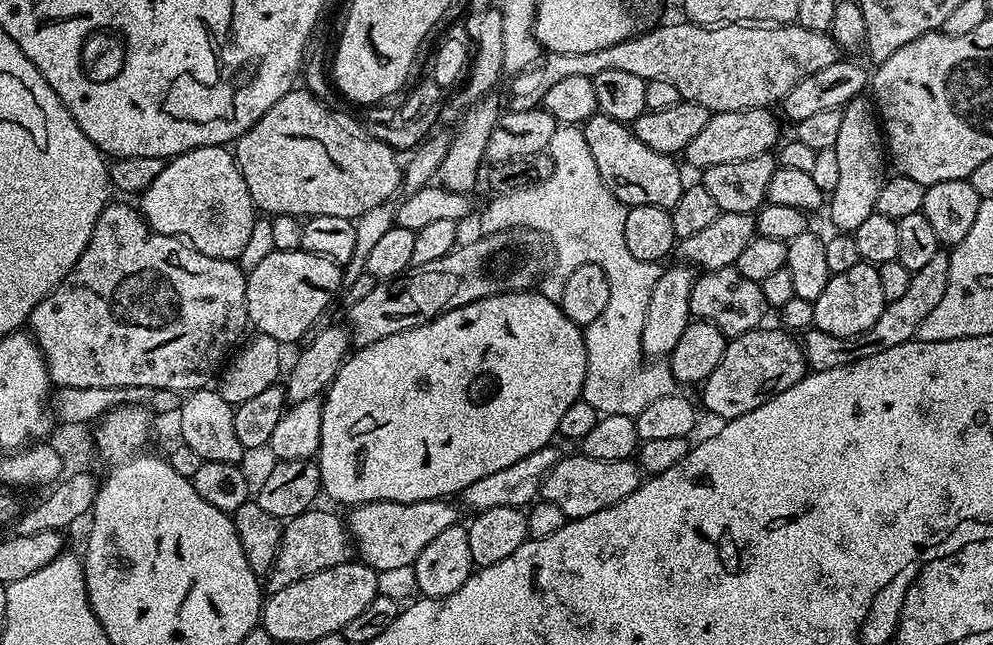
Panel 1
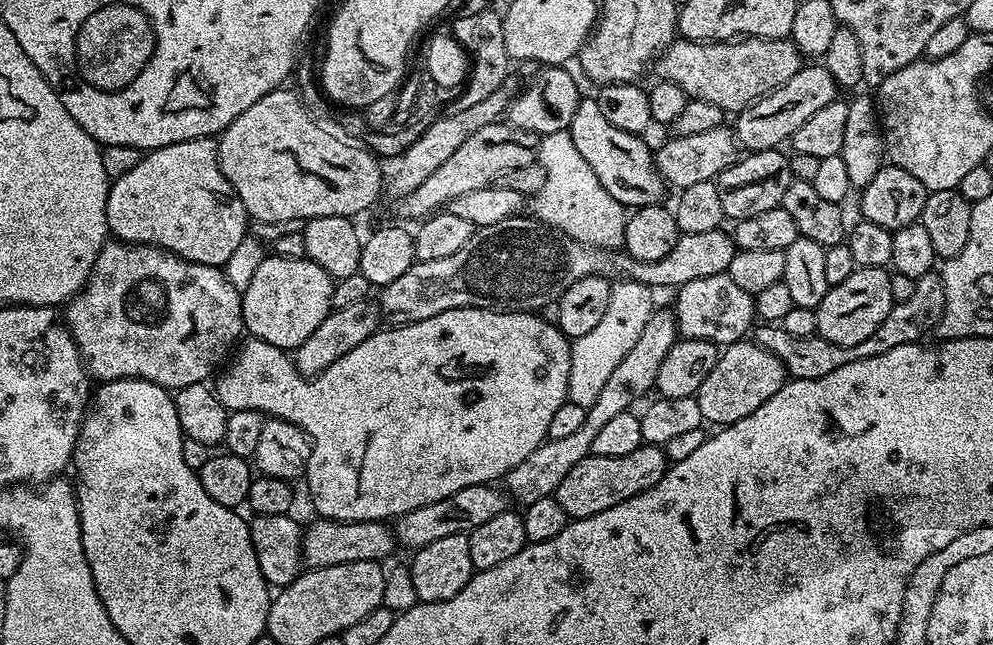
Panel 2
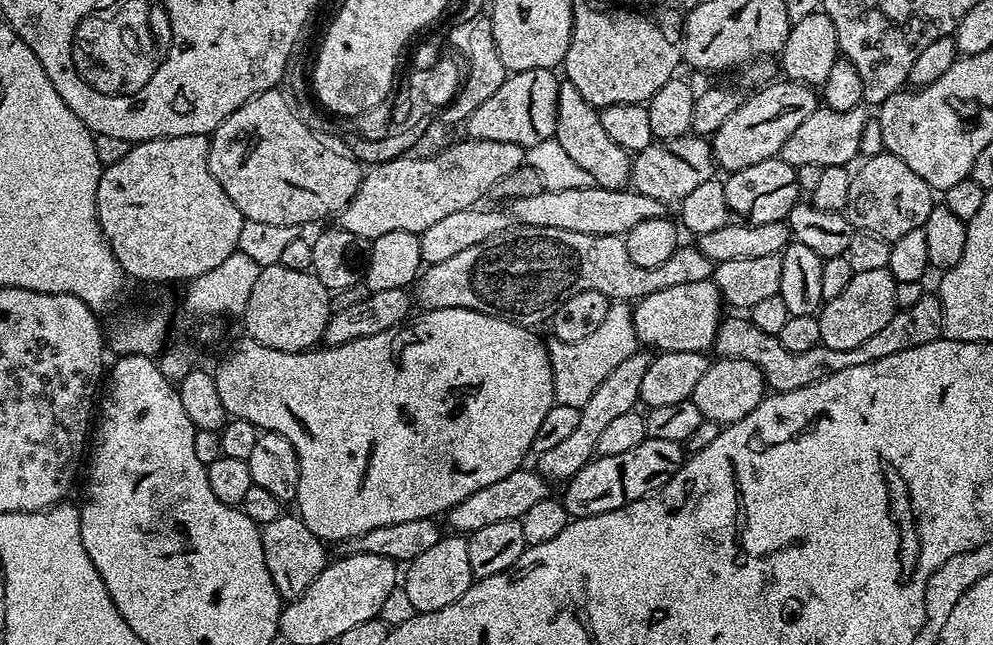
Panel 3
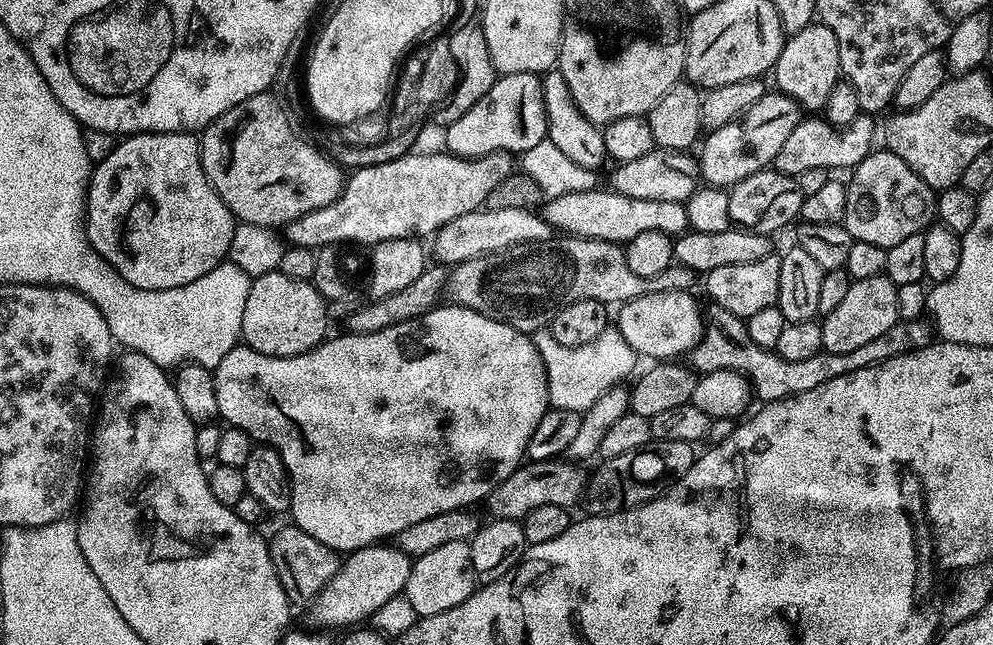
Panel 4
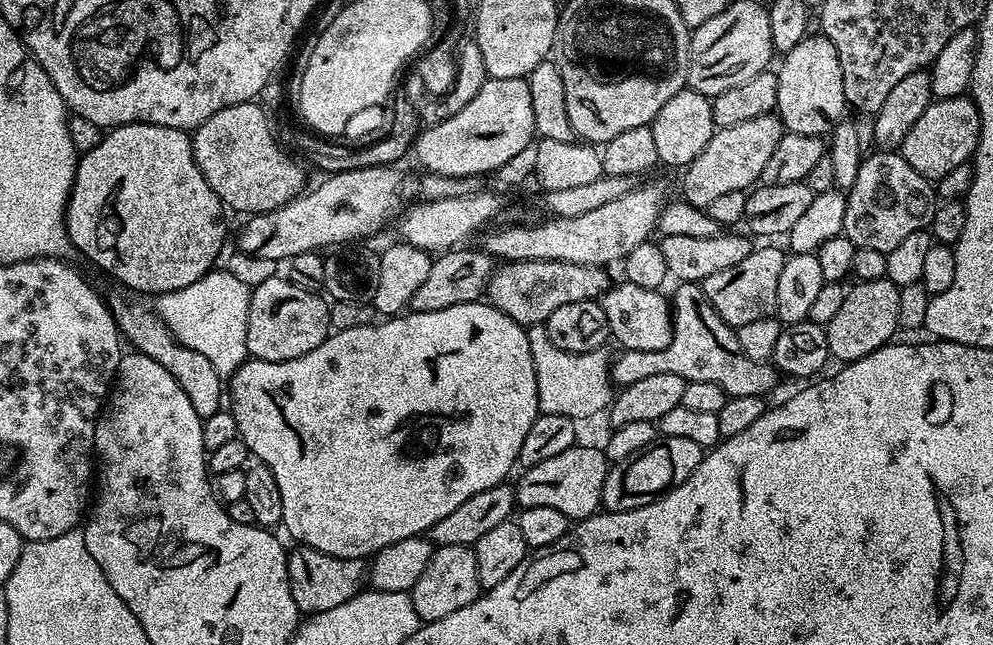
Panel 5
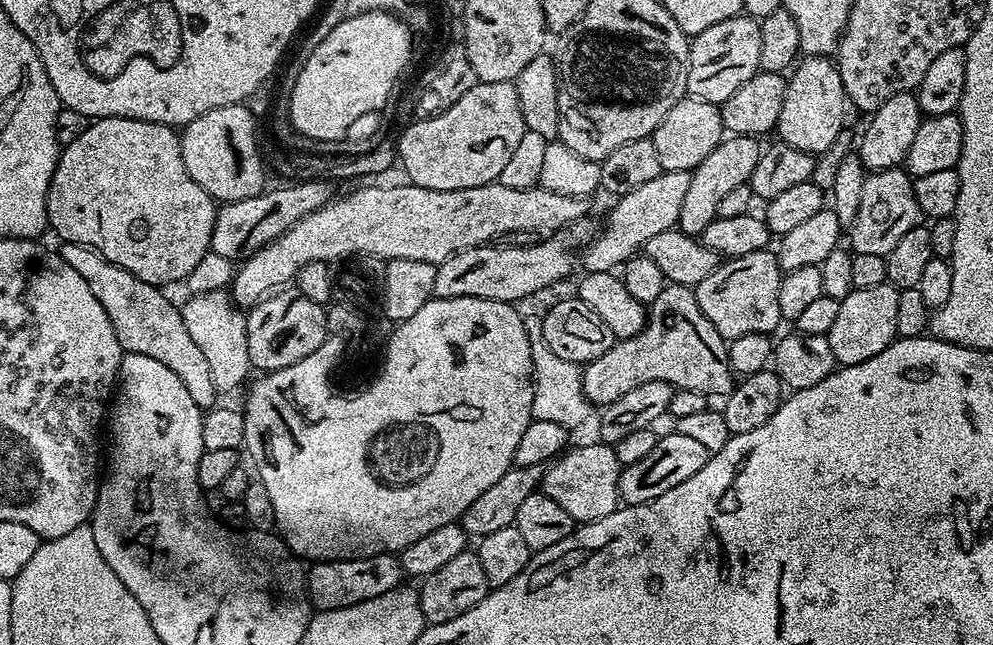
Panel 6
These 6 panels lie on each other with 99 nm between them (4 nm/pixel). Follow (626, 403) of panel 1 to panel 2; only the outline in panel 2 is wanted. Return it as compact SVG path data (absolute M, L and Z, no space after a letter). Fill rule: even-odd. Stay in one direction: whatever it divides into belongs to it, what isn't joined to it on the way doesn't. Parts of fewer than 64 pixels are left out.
M567 132L550 134L538 144L538 162L546 171L546 186L531 201L535 219L541 224L555 228L557 232L574 238L590 248L620 250L624 246L624 231L628 216L623 204L619 204L598 182L598 174L590 170L586 158L578 154L578 149ZM617 279L612 286L610 306L606 306L606 315L598 321L598 326L590 330L590 334L582 334L571 341L570 350L570 382L568 383L568 400L588 409L602 394L602 386L614 374L614 369L626 354L630 354L634 342L638 342L638 334L642 334L642 326L646 326L652 317L653 289L642 282Z

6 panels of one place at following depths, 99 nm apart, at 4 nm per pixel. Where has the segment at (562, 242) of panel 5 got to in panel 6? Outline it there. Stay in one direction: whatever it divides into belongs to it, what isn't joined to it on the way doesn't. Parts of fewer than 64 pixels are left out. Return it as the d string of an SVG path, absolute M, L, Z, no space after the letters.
M682 170L662 171L658 178L630 190L630 194L619 197L608 212L608 221L604 224L604 233L593 235L582 249L584 272L610 272L619 269L630 257L637 255L650 238L670 230L680 223L682 201L686 199L686 190L690 190L691 172Z

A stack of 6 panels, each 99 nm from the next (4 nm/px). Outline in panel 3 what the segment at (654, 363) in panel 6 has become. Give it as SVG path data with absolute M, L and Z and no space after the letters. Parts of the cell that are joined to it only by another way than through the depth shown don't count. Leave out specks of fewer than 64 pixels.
M926 294L914 302L914 306L896 311L894 318L874 334L874 338L866 338L862 346L854 346L854 350L830 350L823 346L814 350L786 350L779 336L766 334L766 330L758 330L751 318L740 314L728 314L720 321L720 329L716 335L714 352L717 357L729 360L738 358L746 362L754 362L758 370L762 370L764 383L772 392L789 392L802 390L802 386L810 386L830 374L838 374L838 370L850 370L850 366L866 366L866 362L874 362L878 358L890 358L890 354L898 354L902 350L910 350L914 346L926 346L926 342L934 342L944 336L942 322L942 306L939 295Z

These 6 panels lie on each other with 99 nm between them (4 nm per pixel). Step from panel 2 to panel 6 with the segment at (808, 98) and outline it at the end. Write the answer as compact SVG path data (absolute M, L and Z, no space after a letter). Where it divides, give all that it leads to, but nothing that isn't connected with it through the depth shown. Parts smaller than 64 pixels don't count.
M729 135L721 140L718 146L714 146L714 150L710 150L710 155L692 171L690 190L686 190L686 199L682 201L682 214L678 225L680 231L687 236L701 236L706 226L716 219L716 211L722 203L722 197L729 190L735 190L736 187L751 181L761 151L761 141L754 136Z

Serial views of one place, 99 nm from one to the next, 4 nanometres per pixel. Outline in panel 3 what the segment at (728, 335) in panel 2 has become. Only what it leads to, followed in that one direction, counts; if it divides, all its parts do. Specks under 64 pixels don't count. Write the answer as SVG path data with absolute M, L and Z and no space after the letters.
M715 279L703 280L702 282L686 282L682 286L669 286L667 290L657 290L654 294L635 301L632 317L634 318L636 339L641 345L649 344L649 346L644 346L649 349L656 348L652 350L659 350L660 352L694 350L695 352L707 353L715 345L716 335L720 329L720 321L725 308L726 304L721 299Z

